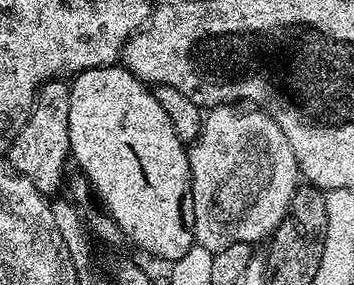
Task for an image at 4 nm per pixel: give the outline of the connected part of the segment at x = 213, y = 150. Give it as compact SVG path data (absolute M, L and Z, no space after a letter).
M241 104L214 106L201 119L201 135L188 147L191 172L191 221L198 247L216 252L231 244L258 244L270 237L285 219L299 185L295 152L287 144L287 136L271 116Z

